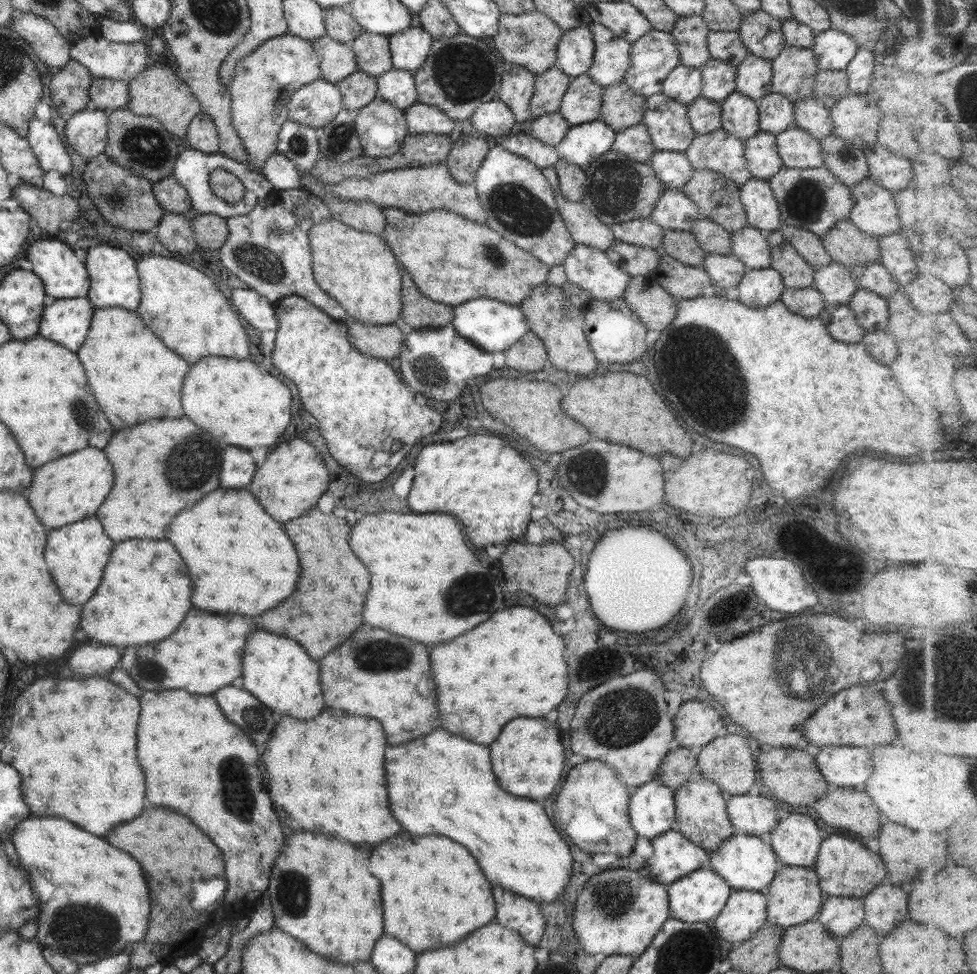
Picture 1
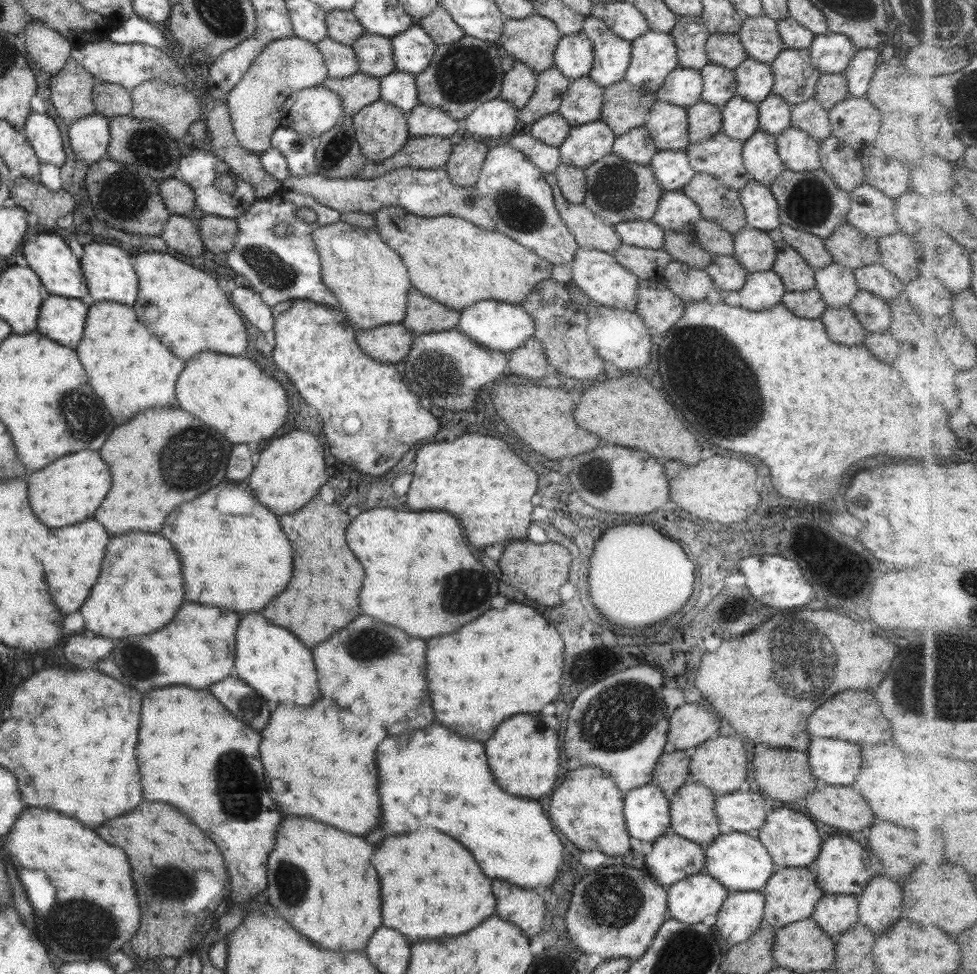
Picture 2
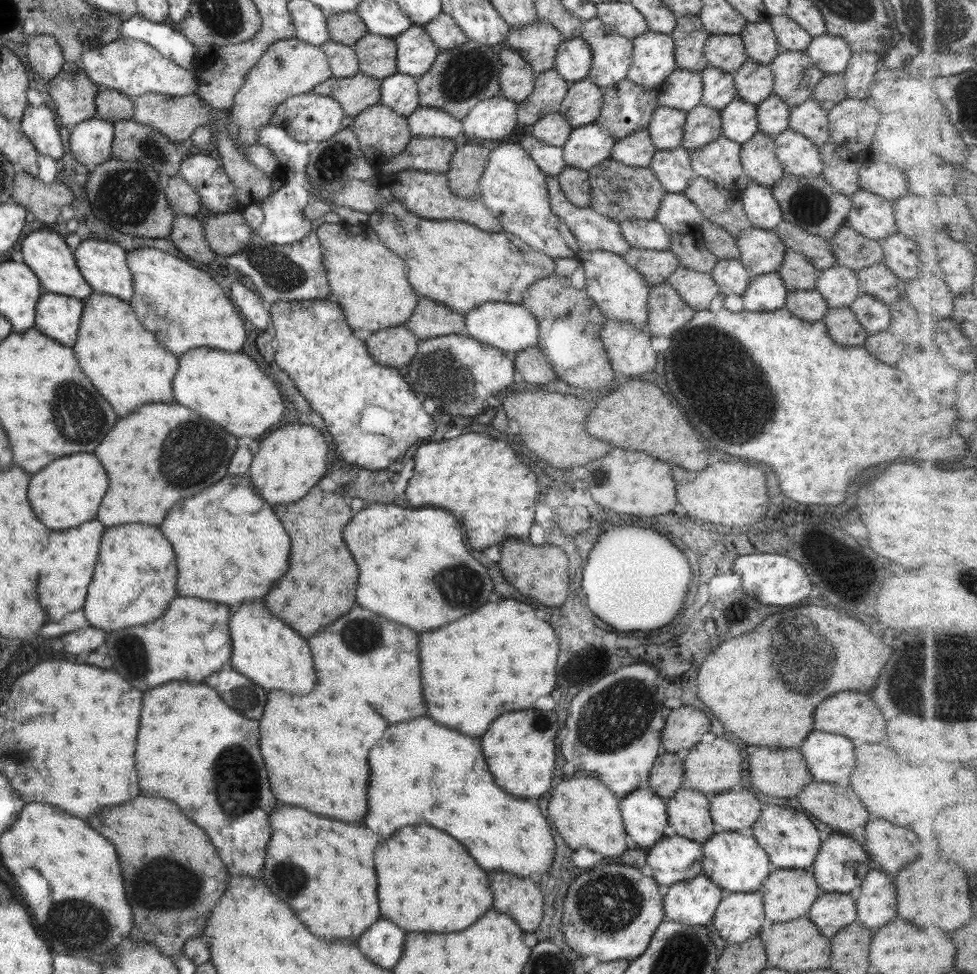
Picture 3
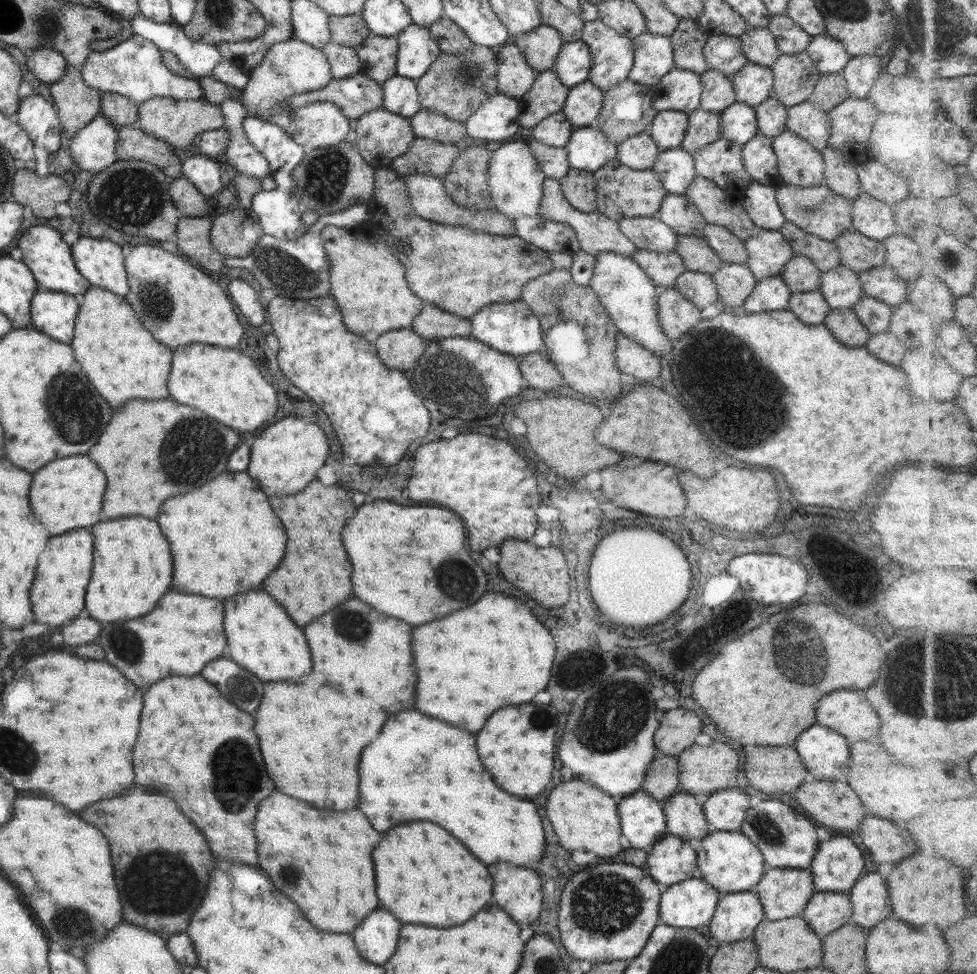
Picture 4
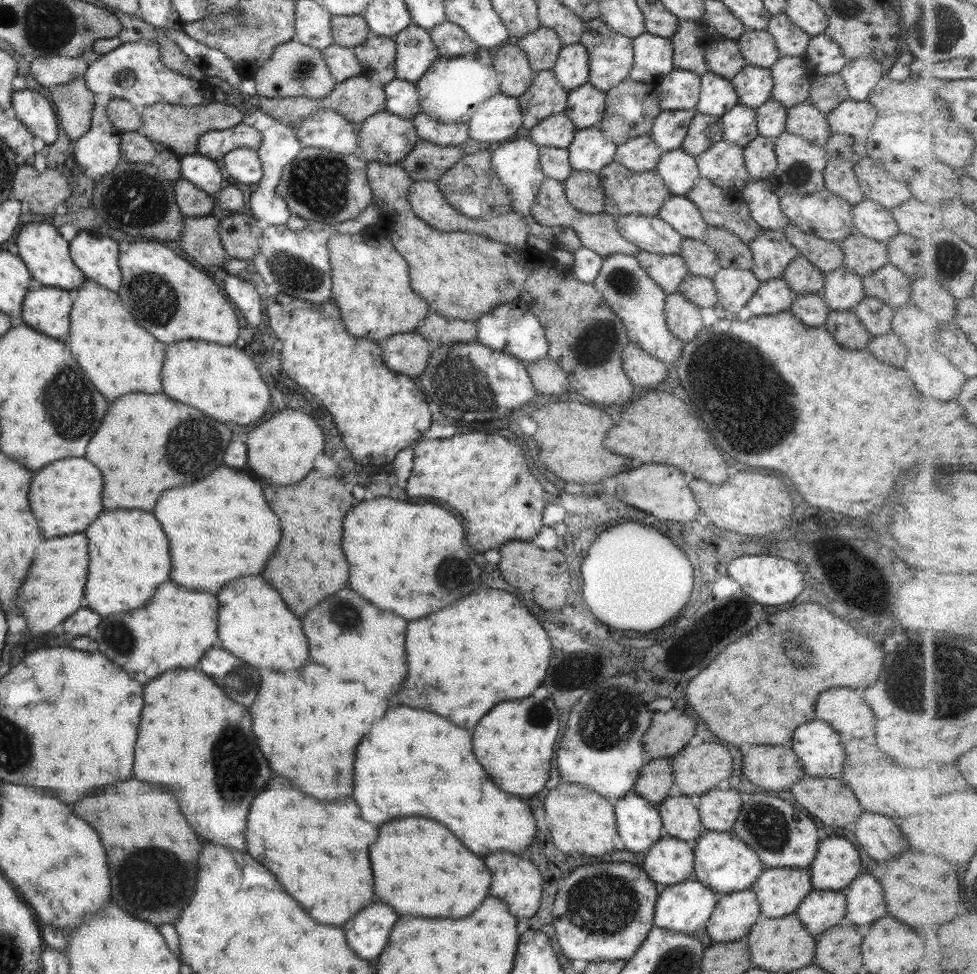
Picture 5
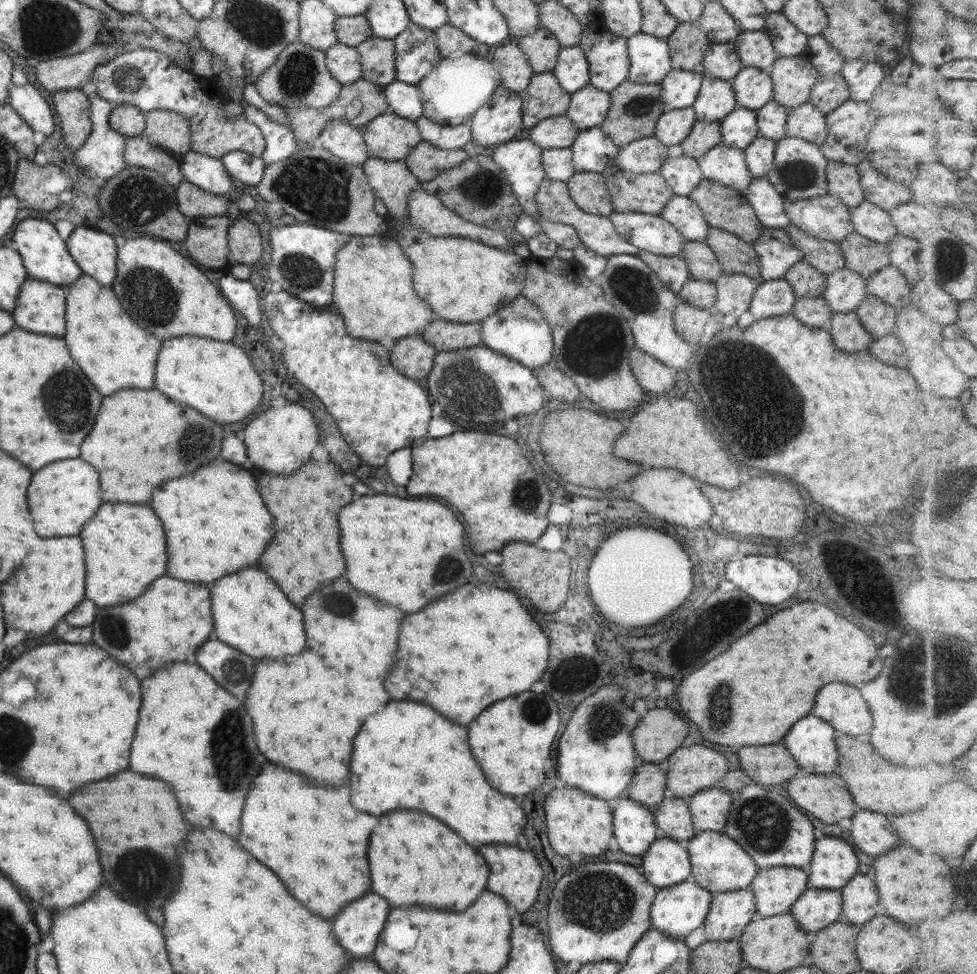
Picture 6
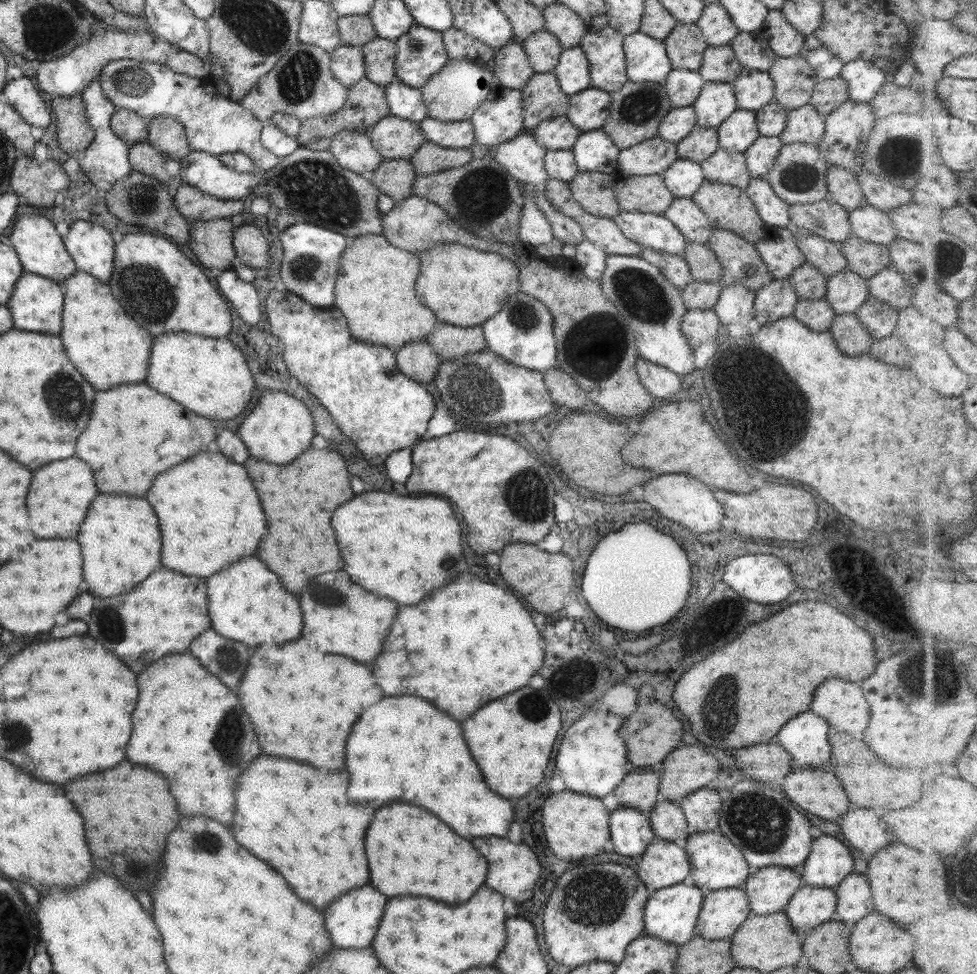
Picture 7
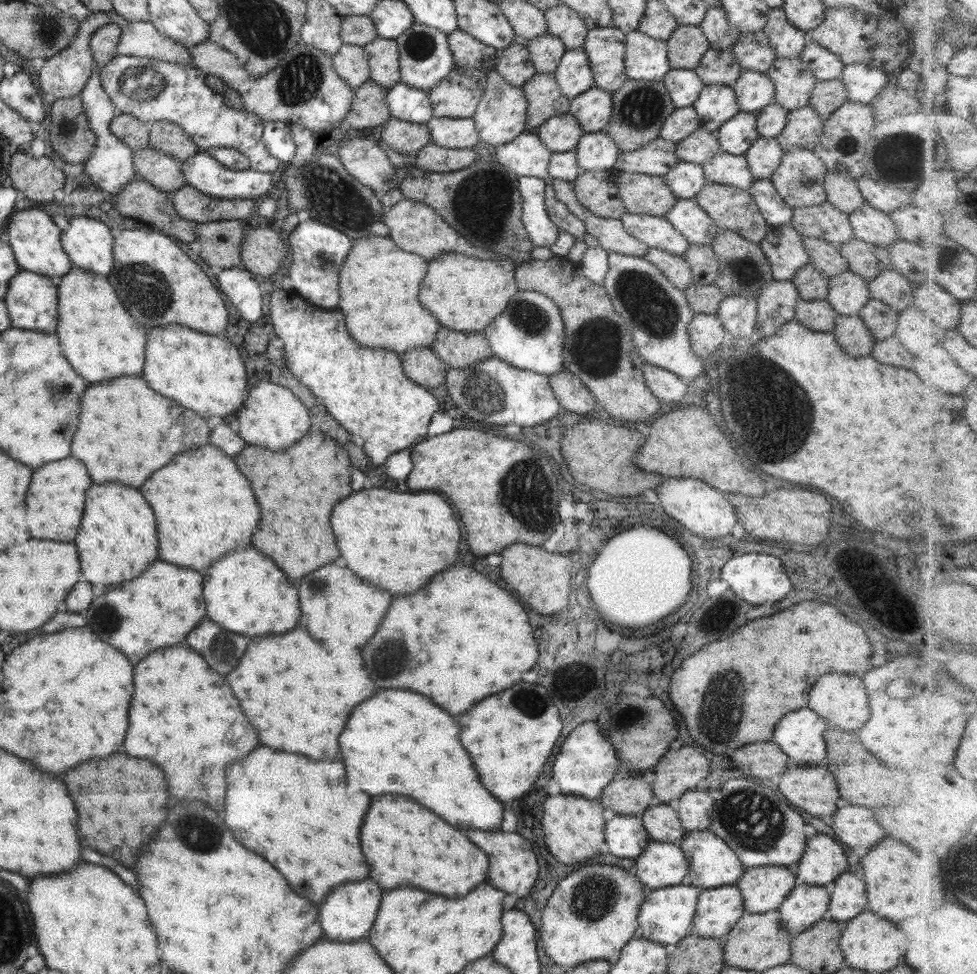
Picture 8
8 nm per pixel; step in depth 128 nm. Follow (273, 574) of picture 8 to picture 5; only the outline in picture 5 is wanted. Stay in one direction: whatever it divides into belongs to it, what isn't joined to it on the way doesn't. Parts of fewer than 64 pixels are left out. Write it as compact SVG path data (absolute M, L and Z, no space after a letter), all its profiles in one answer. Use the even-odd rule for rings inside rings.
M261 576L236 578L231 582L227 582L216 592L215 598L218 602L217 644L222 649L227 650L227 652L241 660L245 660L247 664L251 664L255 668L295 670L305 662L305 658L307 658L307 640L301 632L299 618L285 608L279 592L275 592L269 584L265 584L265 580Z

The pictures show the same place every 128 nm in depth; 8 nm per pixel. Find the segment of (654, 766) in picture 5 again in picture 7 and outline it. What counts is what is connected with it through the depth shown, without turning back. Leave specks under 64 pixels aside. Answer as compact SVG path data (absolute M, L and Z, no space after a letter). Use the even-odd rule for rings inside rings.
M629 774L613 790L617 808L633 808L645 818L657 796L657 774Z

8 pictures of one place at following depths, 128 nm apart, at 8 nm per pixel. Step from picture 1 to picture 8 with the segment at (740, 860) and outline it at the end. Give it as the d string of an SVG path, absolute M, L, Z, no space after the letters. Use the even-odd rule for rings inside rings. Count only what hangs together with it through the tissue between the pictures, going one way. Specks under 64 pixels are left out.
M709 830L687 831L679 847L687 861L687 874L680 882L685 886L694 886L702 890L735 885L739 875L746 869L733 850L727 846L727 843L713 835Z

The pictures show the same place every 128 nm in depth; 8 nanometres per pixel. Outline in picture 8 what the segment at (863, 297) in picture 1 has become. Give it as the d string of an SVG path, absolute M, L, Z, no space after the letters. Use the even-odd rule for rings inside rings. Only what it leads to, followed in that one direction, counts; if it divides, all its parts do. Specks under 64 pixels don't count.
M870 299L858 315L874 340L880 341L887 339L895 330L898 311L880 301Z

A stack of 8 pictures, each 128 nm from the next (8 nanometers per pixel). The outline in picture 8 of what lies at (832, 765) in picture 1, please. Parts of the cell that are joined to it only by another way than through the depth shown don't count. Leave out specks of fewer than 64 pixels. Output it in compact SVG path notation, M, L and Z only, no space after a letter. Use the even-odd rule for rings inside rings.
M809 708L793 710L785 714L773 730L773 744L799 766L813 766L825 758L825 744L821 732L825 722Z

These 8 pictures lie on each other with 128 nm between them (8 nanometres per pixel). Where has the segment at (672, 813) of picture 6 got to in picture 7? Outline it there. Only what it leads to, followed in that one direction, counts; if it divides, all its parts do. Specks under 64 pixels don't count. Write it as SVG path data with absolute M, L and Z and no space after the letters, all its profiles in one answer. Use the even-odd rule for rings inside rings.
M677 802L655 803L646 819L656 839L684 843L689 836L685 817Z

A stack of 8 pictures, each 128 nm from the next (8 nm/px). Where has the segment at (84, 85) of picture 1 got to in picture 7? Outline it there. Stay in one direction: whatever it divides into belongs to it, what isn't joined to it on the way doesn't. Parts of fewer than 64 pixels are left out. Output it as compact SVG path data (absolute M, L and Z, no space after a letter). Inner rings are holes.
M81 96L53 97L55 134L60 149L75 157L92 143L94 130L89 126Z

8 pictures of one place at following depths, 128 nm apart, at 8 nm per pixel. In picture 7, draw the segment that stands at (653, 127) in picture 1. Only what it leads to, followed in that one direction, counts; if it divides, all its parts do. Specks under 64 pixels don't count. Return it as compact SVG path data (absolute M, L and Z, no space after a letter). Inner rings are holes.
M692 105L675 108L672 107L658 124L656 136L663 140L676 143L696 125L696 117Z

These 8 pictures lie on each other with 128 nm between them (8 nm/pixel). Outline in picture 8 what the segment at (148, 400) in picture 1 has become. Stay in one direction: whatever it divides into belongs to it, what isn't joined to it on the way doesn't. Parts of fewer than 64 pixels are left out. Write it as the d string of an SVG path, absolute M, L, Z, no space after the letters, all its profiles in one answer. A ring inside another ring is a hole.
M72 266L56 280L57 326L54 333L71 368L89 382L118 376L141 376L145 328L137 324L115 296L106 276Z

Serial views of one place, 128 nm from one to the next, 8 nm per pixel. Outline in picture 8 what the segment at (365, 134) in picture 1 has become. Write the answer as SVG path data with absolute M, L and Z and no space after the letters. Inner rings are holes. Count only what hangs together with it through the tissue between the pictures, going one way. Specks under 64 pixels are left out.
M390 117L380 133L381 139L400 155L414 158L418 149L431 142L429 129L425 125L416 125Z

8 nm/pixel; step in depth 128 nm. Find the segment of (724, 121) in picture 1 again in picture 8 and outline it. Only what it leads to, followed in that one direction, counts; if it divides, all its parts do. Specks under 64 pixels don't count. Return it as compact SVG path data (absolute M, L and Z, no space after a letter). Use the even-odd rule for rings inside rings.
M737 112L715 131L715 135L721 152L733 156L743 155L758 137L756 112Z

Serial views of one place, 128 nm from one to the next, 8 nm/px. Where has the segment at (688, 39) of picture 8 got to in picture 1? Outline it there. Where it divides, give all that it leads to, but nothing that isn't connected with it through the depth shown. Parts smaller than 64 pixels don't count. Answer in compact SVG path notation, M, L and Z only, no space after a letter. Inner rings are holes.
M700 15L677 18L669 33L675 40L681 65L699 69L710 59L706 43L708 32Z

